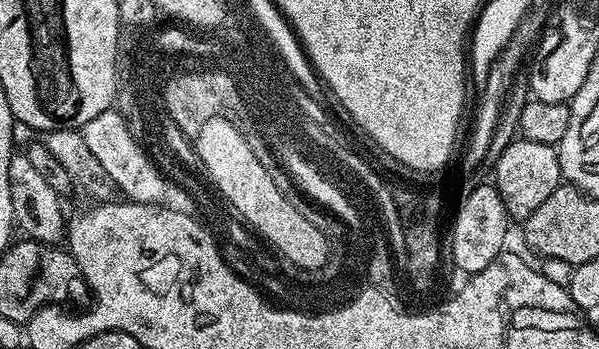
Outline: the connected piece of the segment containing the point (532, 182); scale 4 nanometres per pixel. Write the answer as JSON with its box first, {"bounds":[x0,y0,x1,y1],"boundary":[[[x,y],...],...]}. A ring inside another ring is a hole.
{"bounds":[494,138,562,222],"boundary":[[[516,138],[511,144],[506,145],[499,155],[501,156],[496,160],[496,177],[494,177],[496,189],[500,191],[509,217],[517,222],[526,221],[562,183],[557,149],[551,144]]]}

